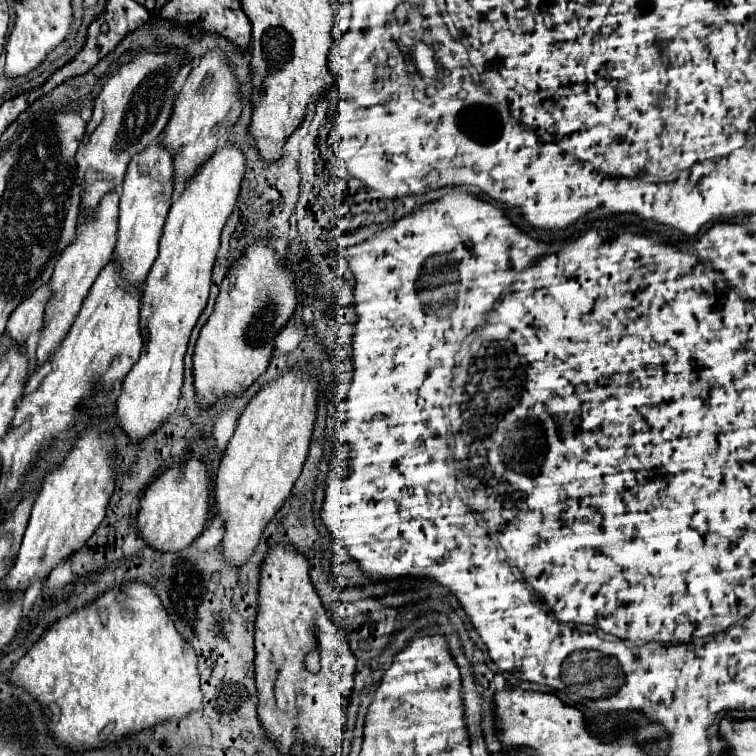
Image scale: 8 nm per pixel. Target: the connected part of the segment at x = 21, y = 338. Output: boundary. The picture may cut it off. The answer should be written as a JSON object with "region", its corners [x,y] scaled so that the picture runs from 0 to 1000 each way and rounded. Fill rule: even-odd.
{"region":[[[65,374],[52,380],[38,396],[33,396],[12,419],[9,427],[9,438],[15,443],[15,448],[20,448],[22,454],[33,454],[33,448],[38,446],[38,440],[52,438],[57,433],[57,414],[60,414],[60,403],[67,393],[67,380]]]}

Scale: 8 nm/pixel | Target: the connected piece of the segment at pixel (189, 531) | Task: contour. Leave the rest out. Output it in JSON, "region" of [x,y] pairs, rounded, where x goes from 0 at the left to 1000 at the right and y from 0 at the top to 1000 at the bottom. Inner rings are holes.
{"region":[[[253,604],[218,620],[192,649],[187,660],[187,676],[181,681],[181,697],[194,721],[202,726],[231,729],[253,721],[276,687],[276,652],[279,634],[276,620],[263,604]]]}

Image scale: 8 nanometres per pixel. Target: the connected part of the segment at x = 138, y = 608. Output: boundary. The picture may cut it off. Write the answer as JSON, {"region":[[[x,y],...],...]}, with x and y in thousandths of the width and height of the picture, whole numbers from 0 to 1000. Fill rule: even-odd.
{"region":[[[168,771],[157,779],[144,779],[142,784],[136,784],[136,790],[128,790],[123,798],[107,803],[107,806],[97,806],[91,813],[75,819],[73,824],[67,824],[60,837],[54,840],[54,845],[22,874],[15,901],[22,906],[30,906],[44,922],[52,925],[52,930],[57,938],[67,946],[65,954],[65,967],[74,980],[99,991],[99,993],[110,993],[110,991],[126,991],[126,988],[136,988],[173,967],[184,967],[184,964],[200,964],[202,959],[218,954],[218,951],[237,951],[245,948],[253,940],[266,938],[266,911],[263,911],[263,888],[261,888],[261,866],[253,858],[253,853],[247,851],[247,845],[231,832],[231,824],[226,824],[226,819],[221,816],[216,798],[210,795],[210,787],[205,784],[205,779],[194,771]]]}

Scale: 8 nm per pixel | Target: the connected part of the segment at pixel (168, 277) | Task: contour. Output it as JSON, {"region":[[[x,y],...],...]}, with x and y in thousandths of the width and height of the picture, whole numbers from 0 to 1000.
{"region":[[[300,187],[261,224],[258,231],[253,231],[250,239],[245,239],[245,250],[226,271],[210,321],[210,340],[205,343],[189,380],[187,443],[192,456],[184,478],[168,493],[163,517],[155,528],[155,557],[179,583],[202,573],[234,541],[242,512],[242,472],[247,451],[274,403],[290,313],[311,276],[321,229],[324,200]]]}

